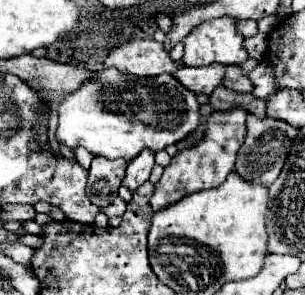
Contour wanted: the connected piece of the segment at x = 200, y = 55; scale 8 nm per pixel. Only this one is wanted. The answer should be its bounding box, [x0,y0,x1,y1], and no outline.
[183,19,247,67]

